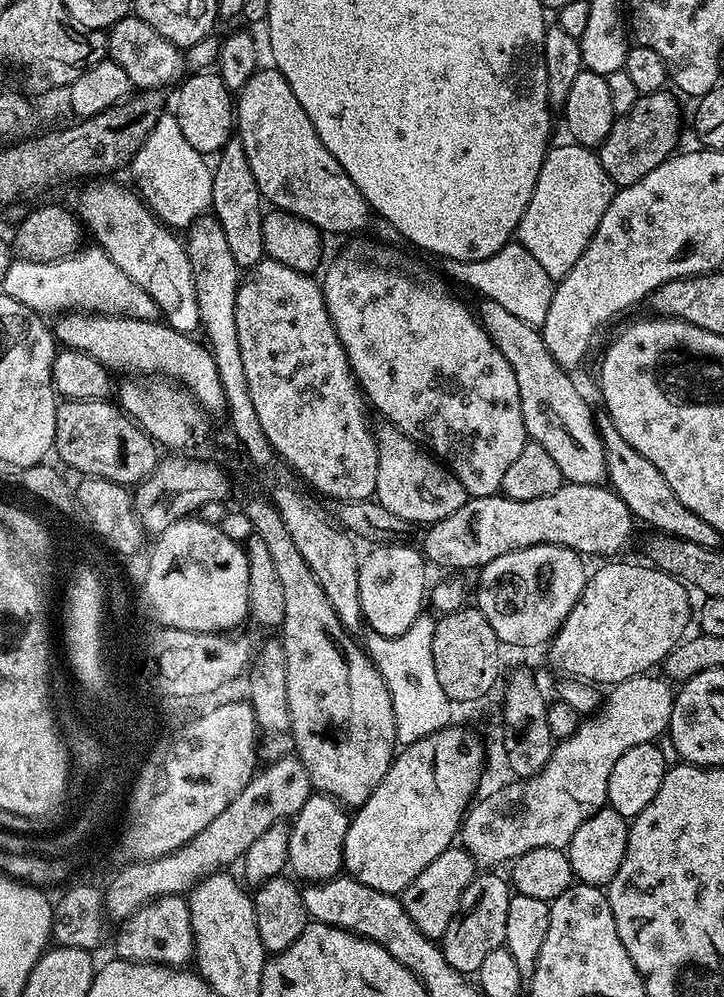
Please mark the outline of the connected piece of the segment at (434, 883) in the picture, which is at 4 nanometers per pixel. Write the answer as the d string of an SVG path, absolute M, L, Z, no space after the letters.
M463 846L447 848L422 874L415 876L402 893L402 903L406 914L430 939L439 941L450 926L450 922L460 910L460 900L472 880L478 875L478 865L468 849Z

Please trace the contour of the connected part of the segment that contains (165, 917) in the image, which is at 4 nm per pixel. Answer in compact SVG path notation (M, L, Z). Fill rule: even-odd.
M183 895L160 896L133 912L127 920L119 925L120 933L116 936L115 955L122 960L129 960L135 964L163 964L165 966L184 966L193 959L196 939L192 936L192 923L190 922L190 910L188 901Z

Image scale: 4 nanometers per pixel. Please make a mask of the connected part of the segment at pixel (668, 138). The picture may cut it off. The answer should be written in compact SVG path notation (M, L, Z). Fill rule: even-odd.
M661 90L654 94L639 96L624 116L617 116L612 129L603 144L599 145L598 155L606 174L613 185L621 189L638 183L654 166L673 155L676 134L680 128L680 104L668 93Z

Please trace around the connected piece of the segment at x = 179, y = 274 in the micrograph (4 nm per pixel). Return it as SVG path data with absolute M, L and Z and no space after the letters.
M110 178L89 181L78 200L81 223L92 232L99 247L116 266L138 286L141 286L158 305L165 323L180 332L195 333L201 327L197 302L196 280L189 261L187 247L174 236L143 199Z

